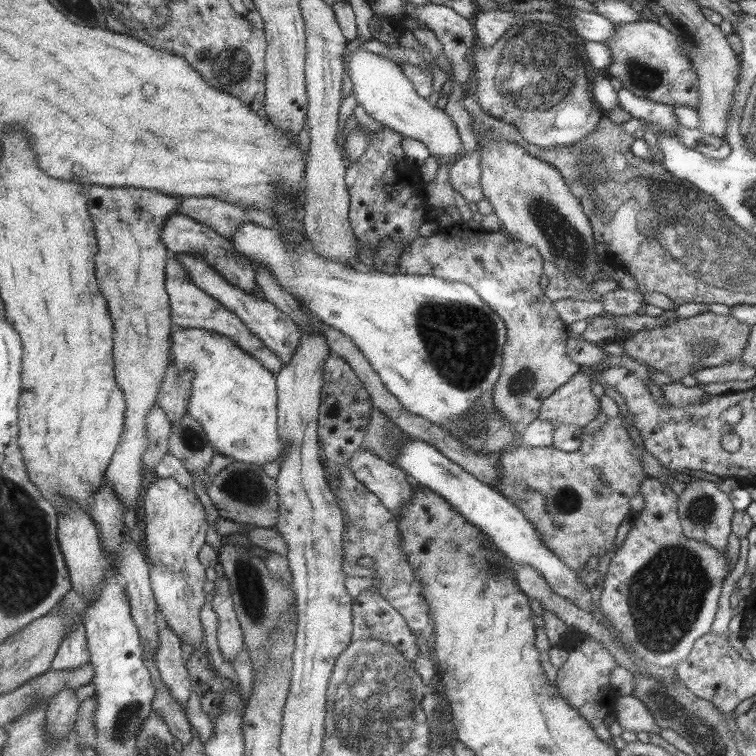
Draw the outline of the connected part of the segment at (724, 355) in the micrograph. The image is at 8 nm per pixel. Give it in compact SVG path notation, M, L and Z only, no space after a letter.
M707 310L688 318L671 318L665 320L663 326L651 328L651 330L639 330L631 336L621 336L625 356L640 361L643 366L654 368L671 377L671 382L679 381L683 376L693 374L701 368L723 365L725 362L735 360L735 357L743 354L743 347L747 346L747 340L751 336L752 324L743 324L743 321L731 318L727 315L719 316Z

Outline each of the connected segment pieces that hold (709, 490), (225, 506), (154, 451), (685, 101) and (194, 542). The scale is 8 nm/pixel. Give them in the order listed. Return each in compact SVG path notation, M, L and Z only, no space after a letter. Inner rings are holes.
M698 475L693 481L685 483L684 490L678 496L678 519L685 535L695 542L703 542L721 552L724 552L727 546L733 512L728 494L715 486L714 478Z
M231 462L231 466L214 472L213 482L209 483L205 492L221 519L259 528L276 528L279 506L276 482L259 465Z
M157 403L151 407L151 410L147 411L147 450L143 453L143 464L147 470L150 468L155 470L155 465L167 453L172 424L165 418L164 414L165 412Z
M641 20L616 24L615 33L611 39L607 39L606 46L611 52L611 61L604 71L609 77L619 78L623 89L656 103L673 107L685 105L697 110L697 70L674 34L667 32L658 22Z
M171 477L157 479L143 494L143 536L145 536L146 562L149 582L156 610L170 626L178 639L196 650L203 645L199 610L203 606L203 566L198 554L205 544L207 520L205 511L193 491Z

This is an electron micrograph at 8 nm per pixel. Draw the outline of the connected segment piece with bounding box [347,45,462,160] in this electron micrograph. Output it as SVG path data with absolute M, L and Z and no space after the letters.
M359 45L353 52L349 52L347 70L356 104L361 106L367 116L373 118L375 122L391 128L393 132L405 138L419 140L427 146L432 157L454 160L462 154L459 135L449 116L443 110L437 110L437 107L433 108L423 98L419 98L411 82L399 70L399 66L389 62L389 59L381 58L381 55L365 51Z

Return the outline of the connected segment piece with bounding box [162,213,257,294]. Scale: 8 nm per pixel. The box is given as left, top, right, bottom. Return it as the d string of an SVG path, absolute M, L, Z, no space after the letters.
M175 213L169 216L162 225L162 242L170 256L177 254L193 254L193 256L201 256L207 264L211 264L211 268L215 272L219 272L221 276L237 289L243 290L245 293L254 292L257 288L257 275L254 272L253 264L249 262L249 258L241 256L239 252L235 252L235 248L231 246L228 238L222 237L215 231L194 222L187 216Z

